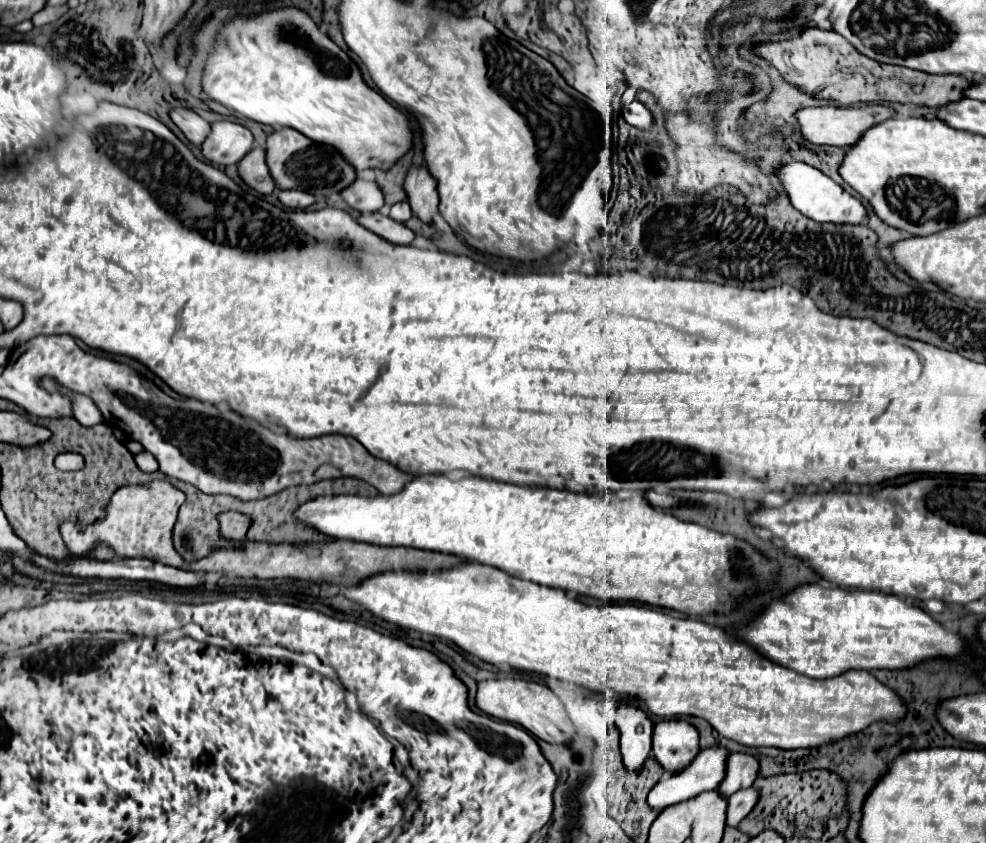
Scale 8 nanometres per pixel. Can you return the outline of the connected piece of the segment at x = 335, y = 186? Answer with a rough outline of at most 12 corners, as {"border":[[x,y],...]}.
{"border":[[292,128],[268,136],[280,190],[340,194],[356,180],[336,148]]}

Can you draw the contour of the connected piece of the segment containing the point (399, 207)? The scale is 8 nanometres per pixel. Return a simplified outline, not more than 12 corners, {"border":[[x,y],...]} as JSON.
{"border":[[398,202],[390,210],[390,218],[406,222],[412,218],[408,202]]}

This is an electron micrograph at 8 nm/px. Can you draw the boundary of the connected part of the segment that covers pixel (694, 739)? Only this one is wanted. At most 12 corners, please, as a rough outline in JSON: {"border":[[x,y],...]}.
{"border":[[684,720],[654,724],[652,752],[666,772],[682,772],[700,752]]}

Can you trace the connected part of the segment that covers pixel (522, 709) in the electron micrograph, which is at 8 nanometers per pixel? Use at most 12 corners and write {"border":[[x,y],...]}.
{"border":[[520,678],[478,682],[476,706],[536,738],[574,738],[558,696]]}

